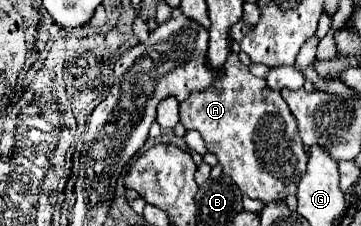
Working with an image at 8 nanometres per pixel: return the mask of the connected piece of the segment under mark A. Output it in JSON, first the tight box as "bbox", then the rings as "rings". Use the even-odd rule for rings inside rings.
{"bbox":[179,53,309,203],"rings":[[[237,53],[225,61],[225,75],[219,81],[205,91],[191,93],[181,103],[179,121],[187,131],[195,129],[203,135],[207,149],[217,155],[223,173],[239,185],[243,195],[269,203],[297,191],[309,157],[299,139],[295,117],[281,93],[271,91],[263,79],[251,75]]]}

